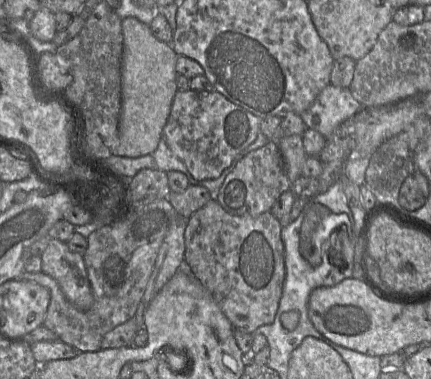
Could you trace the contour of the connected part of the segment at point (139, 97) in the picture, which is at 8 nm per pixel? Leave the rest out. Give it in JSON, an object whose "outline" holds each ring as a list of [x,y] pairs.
{"outline":[[[135,17],[122,19],[123,54],[121,62],[121,112],[119,122],[119,145],[114,155],[135,158],[152,154],[162,137],[164,126],[168,120],[172,102],[177,92],[175,70],[178,55],[171,44],[159,41],[152,33],[149,25]]]}

